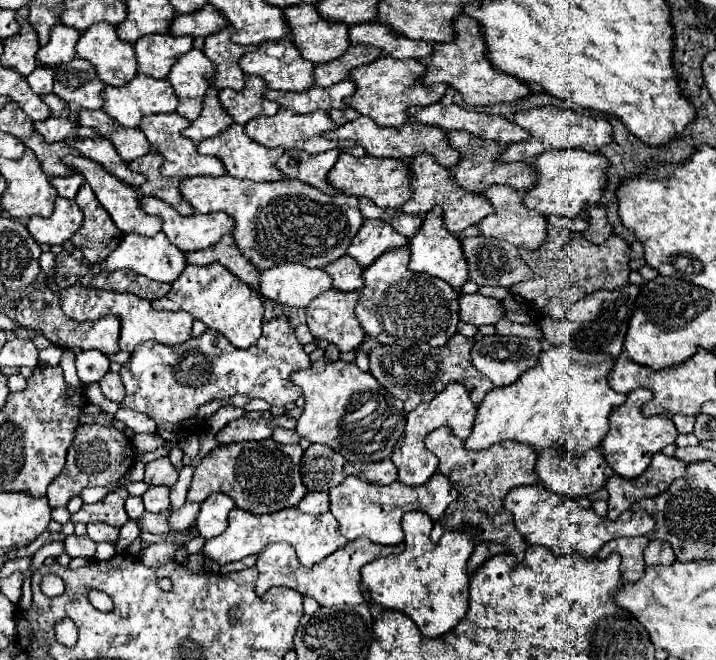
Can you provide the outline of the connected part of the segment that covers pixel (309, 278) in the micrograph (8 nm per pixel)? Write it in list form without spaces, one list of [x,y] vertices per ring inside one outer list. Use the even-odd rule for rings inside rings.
[[[277,264],[259,276],[259,296],[293,308],[307,308],[311,300],[331,288],[331,276],[325,270],[303,264]]]

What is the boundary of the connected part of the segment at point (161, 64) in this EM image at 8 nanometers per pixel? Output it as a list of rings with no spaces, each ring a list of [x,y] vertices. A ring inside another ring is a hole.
[[[147,34],[137,40],[137,72],[151,78],[165,78],[171,66],[193,48],[191,36],[171,34]]]

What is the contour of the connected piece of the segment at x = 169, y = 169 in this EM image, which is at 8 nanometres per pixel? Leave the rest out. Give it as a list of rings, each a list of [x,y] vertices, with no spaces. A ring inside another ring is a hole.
[[[177,112],[171,114],[151,114],[151,116],[143,116],[139,130],[145,134],[145,138],[149,140],[151,146],[155,146],[161,154],[163,154],[163,166],[161,172],[163,176],[177,176],[177,178],[189,178],[189,176],[221,176],[225,174],[225,168],[221,164],[219,158],[213,156],[201,156],[195,148],[195,144],[191,140],[187,140],[181,132],[183,128],[189,126],[189,120],[179,116]]]

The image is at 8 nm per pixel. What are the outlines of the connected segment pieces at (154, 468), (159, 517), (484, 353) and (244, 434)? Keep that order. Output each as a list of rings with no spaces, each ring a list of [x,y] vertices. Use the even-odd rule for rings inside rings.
[[[159,458],[147,464],[145,470],[145,482],[149,486],[173,486],[179,478],[179,472],[171,466],[169,458]]]
[[[145,512],[139,518],[139,524],[141,524],[141,530],[147,530],[151,534],[169,534],[171,532],[165,512],[163,514],[149,514],[149,512]]]
[[[483,336],[473,342],[471,362],[495,386],[509,386],[535,364],[541,350],[543,344],[533,338]]]
[[[279,416],[279,418],[239,418],[235,422],[229,422],[219,434],[217,434],[217,442],[219,444],[233,444],[233,442],[249,442],[249,440],[265,440],[271,438],[273,428],[275,426],[283,426],[283,428],[295,428],[297,420],[289,418],[289,416]]]

